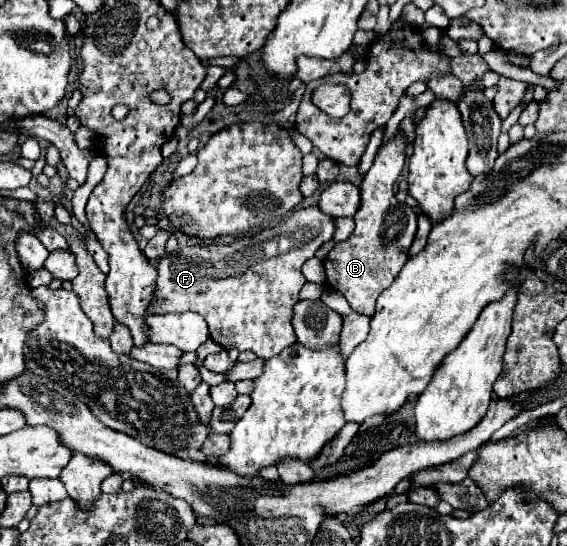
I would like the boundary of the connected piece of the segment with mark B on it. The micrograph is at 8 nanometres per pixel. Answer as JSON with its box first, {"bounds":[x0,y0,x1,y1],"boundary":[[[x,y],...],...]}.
{"bounds":[323,132,417,316],"boundary":[[[397,132],[393,142],[379,148],[369,174],[361,182],[361,208],[355,214],[355,230],[347,240],[337,242],[323,262],[327,284],[341,292],[355,312],[365,316],[375,314],[377,296],[395,280],[407,262],[407,252],[417,232],[417,212],[405,202],[399,202],[395,194],[395,180],[405,164],[405,148],[407,144],[401,132]]]}

